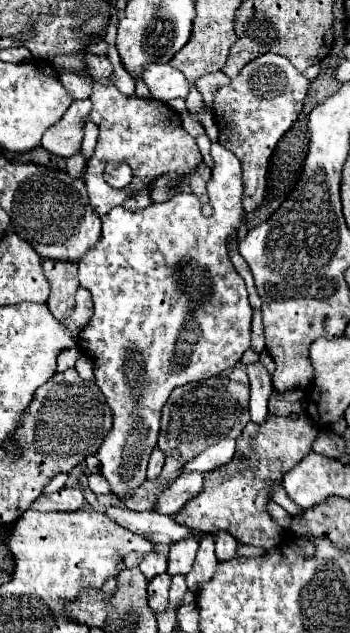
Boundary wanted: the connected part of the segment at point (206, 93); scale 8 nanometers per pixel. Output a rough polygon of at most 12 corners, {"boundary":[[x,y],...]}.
{"boundary":[[223,72],[205,74],[197,80],[203,102],[211,106],[215,92],[229,80]]}

